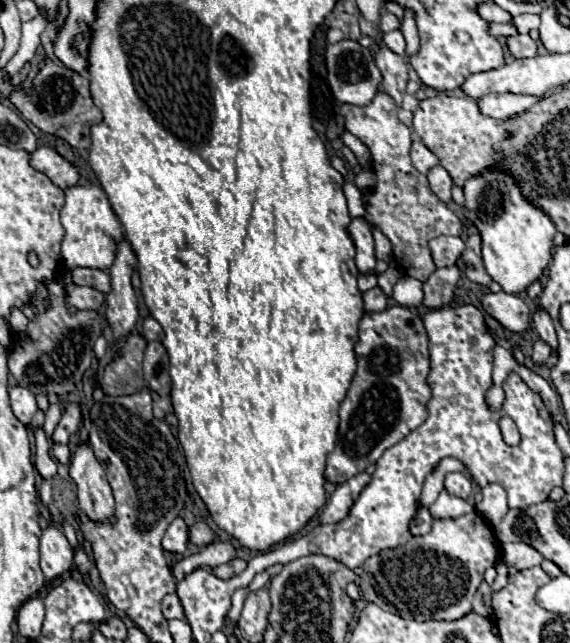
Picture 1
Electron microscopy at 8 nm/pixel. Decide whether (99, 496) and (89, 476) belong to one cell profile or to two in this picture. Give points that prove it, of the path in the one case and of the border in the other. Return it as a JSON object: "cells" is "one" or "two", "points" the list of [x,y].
{"cells":"one","points":[[94,486]]}

